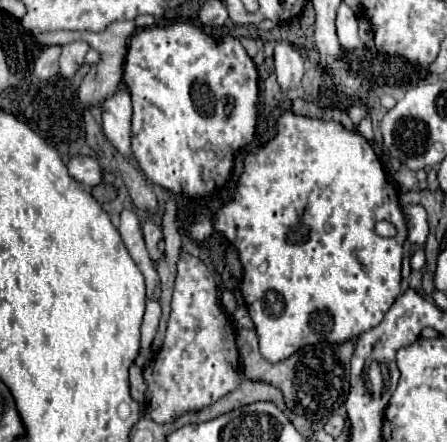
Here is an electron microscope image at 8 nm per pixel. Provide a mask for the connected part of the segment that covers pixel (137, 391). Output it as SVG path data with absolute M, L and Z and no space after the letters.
M130 366L130 396L138 402L144 402L144 392L146 392L146 384L142 378L142 370L138 366Z

